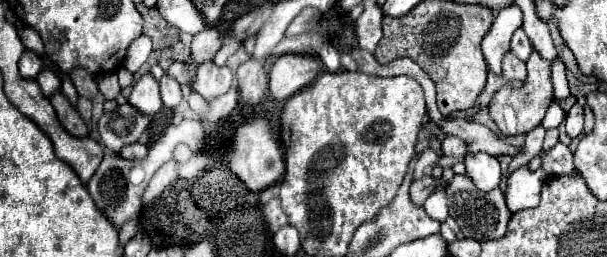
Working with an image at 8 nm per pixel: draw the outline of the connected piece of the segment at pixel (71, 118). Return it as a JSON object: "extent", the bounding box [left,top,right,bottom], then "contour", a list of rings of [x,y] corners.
{"extent":[50,93,88,139],"contour":[[[56,93],[56,95],[50,99],[50,103],[54,105],[56,115],[58,115],[62,127],[64,127],[70,135],[80,137],[80,139],[82,139],[82,137],[88,137],[88,129],[86,129],[82,117],[78,115],[76,109],[72,109],[72,105],[68,103],[68,99],[62,97],[62,93]]]}

